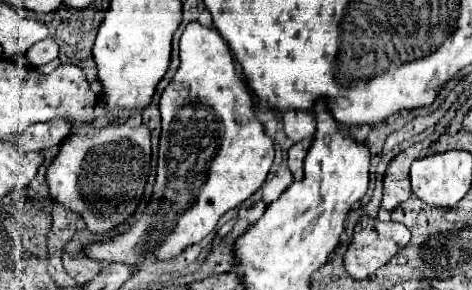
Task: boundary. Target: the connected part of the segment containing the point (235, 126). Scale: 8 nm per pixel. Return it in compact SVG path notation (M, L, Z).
M198 20L188 22L184 28L180 38L180 68L160 98L160 112L160 152L150 202L144 208L142 218L130 224L124 234L82 246L82 252L92 260L104 260L110 264L122 262L140 268L146 260L160 262L176 258L188 246L208 236L216 228L220 216L250 198L268 176L274 160L274 142L264 134L264 126L256 120L252 98L240 76L234 74L232 52L214 28L202 26Z

